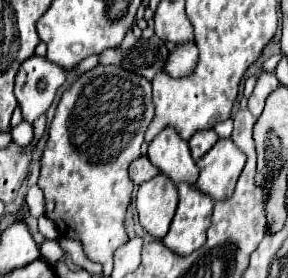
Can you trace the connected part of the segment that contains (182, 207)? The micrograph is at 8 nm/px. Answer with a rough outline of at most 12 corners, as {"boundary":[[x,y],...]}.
{"boundary":[[179,183],[179,207],[163,243],[189,255],[205,243],[215,201]]}

